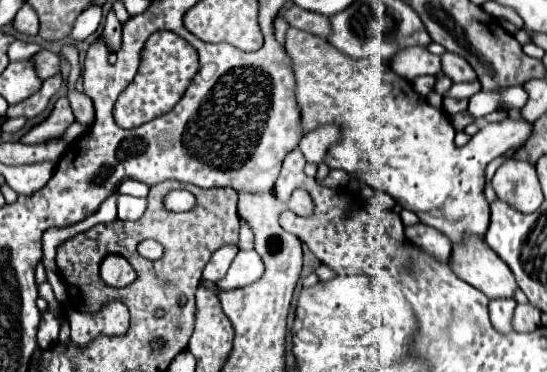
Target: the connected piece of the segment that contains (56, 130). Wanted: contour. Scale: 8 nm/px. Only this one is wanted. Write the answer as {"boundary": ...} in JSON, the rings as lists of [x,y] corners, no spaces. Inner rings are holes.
{"boundary":[[[60,97],[52,109],[52,113],[48,115],[48,119],[44,119],[40,125],[32,127],[24,137],[22,143],[42,143],[48,139],[56,139],[62,137],[64,131],[74,123],[74,113],[70,109],[70,103],[66,97]]]}

